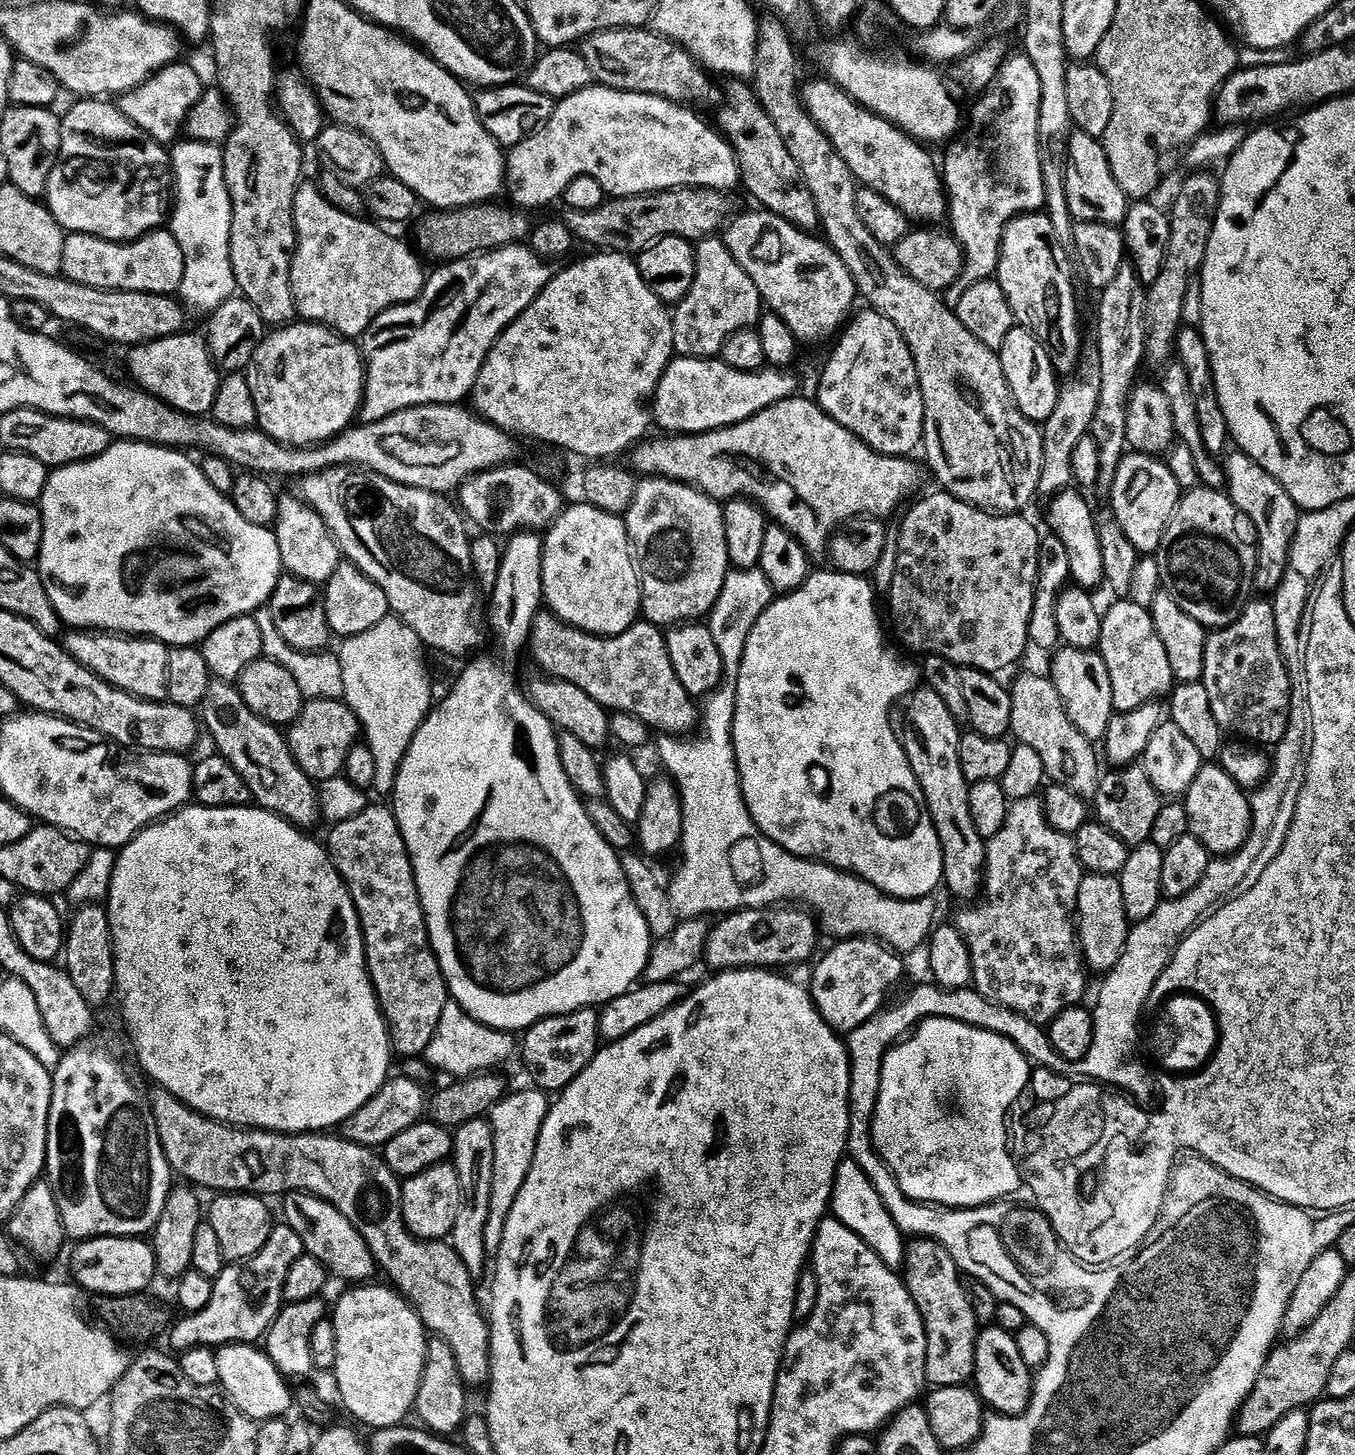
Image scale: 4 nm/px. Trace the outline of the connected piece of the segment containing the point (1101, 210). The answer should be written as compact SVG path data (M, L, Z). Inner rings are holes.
M1073 131L1068 138L1068 155L1064 165L1066 170L1066 199L1070 214L1076 222L1102 222L1123 225L1130 198L1118 186L1117 179L1110 170L1103 143L1097 137L1085 132Z

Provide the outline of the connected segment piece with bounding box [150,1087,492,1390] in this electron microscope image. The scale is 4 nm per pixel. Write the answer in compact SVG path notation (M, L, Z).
M157 1087L154 1091L150 1099L154 1122L158 1126L158 1138L162 1142L168 1165L181 1181L200 1190L209 1188L212 1194L251 1192L253 1196L261 1198L283 1198L289 1192L309 1192L333 1204L341 1214L350 1218L350 1222L354 1222L358 1234L366 1238L366 1246L370 1246L370 1252L374 1254L377 1269L392 1279L389 1280L391 1287L411 1304L413 1313L422 1321L423 1327L427 1331L429 1328L432 1334L447 1342L454 1350L454 1358L458 1358L458 1370L465 1385L474 1390L487 1385L492 1369L492 1329L482 1308L480 1312L480 1300L476 1297L477 1281L470 1270L466 1270L466 1265L462 1263L462 1258L458 1258L451 1243L444 1240L419 1240L406 1226L402 1214L401 1177L392 1173L379 1151L358 1146L339 1134L325 1134L323 1131L268 1132L265 1128L237 1128L231 1124L221 1124L218 1120L196 1112L188 1104L183 1104L165 1088Z

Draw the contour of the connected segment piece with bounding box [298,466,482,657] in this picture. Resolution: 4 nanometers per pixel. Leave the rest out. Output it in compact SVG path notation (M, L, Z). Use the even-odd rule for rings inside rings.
M345 466L343 468L327 468L321 472L315 472L309 476L303 477L299 481L300 489L298 495L309 508L322 518L322 522L326 522L326 526L332 531L332 536L336 540L336 544L341 550L343 559L347 563L358 566L358 570L362 570L362 574L366 574L378 586L382 586L382 590L388 599L389 609L401 620L406 622L406 626L410 626L418 634L421 645L427 646L429 649L437 648L440 652L445 652L448 656L468 656L471 657L476 647L480 644L480 624L482 628L482 616L476 613L476 607L480 604L481 593L478 591L478 581L474 575L472 567L472 540L468 536L469 525L466 523L465 517L462 515L461 509L455 503L452 504L447 495L431 492L430 490L422 490L414 486L402 486L398 482L390 482L390 478L382 478L382 474L371 472L368 468L358 468L355 466Z

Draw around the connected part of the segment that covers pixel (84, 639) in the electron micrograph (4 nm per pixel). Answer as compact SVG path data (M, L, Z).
M72 630L67 634L69 636L65 635L62 640L64 651L70 653L79 664L98 674L98 678L143 700L167 701L166 666L169 645L146 636L122 636L95 630Z

